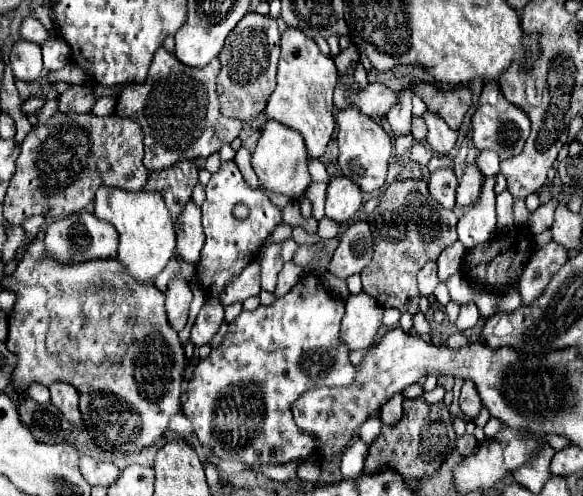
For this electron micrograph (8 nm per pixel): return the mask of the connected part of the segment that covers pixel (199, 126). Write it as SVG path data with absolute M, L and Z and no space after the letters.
M158 48L146 80L140 84L128 84L120 90L116 114L136 120L144 130L144 164L148 170L164 170L180 160L206 158L238 138L242 122L226 118L218 110L218 72L218 58L204 68L190 68L178 62L164 48Z

